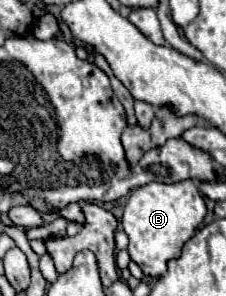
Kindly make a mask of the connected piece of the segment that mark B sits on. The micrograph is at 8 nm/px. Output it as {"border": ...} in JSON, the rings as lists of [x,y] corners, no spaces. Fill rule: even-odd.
{"border":[[[186,180],[180,184],[160,184],[150,182],[146,186],[134,188],[124,208],[122,226],[130,238],[128,252],[130,258],[142,268],[146,276],[158,278],[166,272],[166,262],[180,256],[180,248],[186,240],[194,236],[198,226],[206,216],[206,204],[198,192],[196,182]]]}

